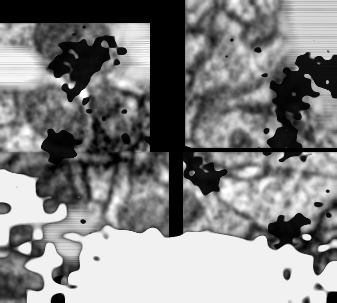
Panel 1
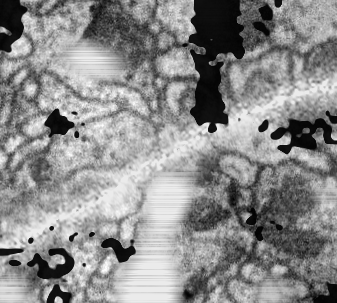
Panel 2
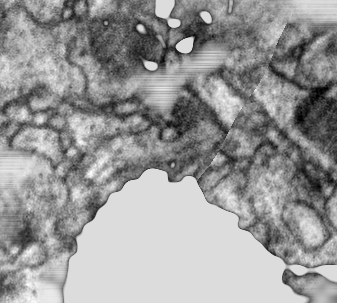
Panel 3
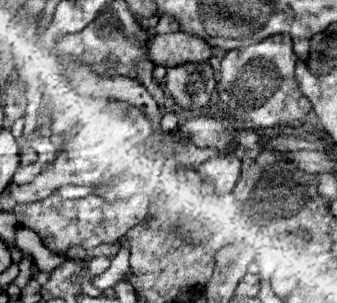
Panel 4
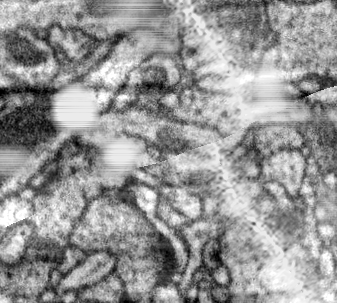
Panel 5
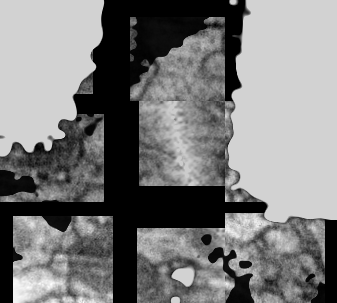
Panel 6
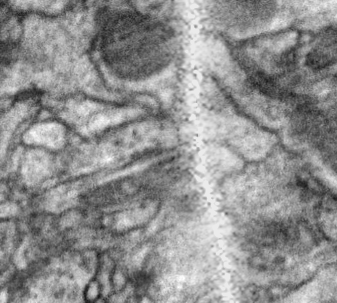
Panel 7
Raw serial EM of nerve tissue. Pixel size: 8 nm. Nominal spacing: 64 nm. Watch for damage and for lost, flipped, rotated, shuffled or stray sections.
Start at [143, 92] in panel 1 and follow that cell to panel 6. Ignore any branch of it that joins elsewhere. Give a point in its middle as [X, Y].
[28, 286]

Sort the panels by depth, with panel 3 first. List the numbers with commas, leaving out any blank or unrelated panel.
3, 5, 7, 6, 2, 4, 1

